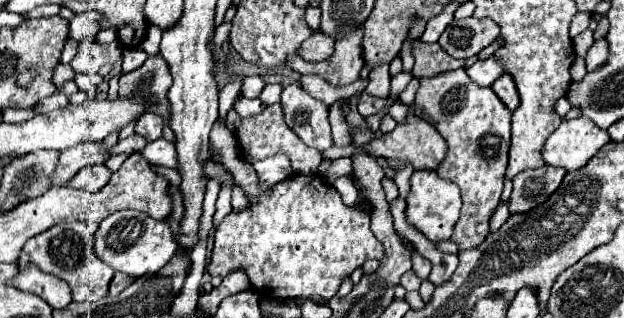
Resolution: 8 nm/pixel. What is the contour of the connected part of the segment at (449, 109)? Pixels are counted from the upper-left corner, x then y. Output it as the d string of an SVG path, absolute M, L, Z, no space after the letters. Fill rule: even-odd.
M465 68L449 70L443 74L431 76L431 78L419 78L419 84L421 86L419 86L415 102L413 102L415 104L413 114L419 116L421 120L429 122L445 138L449 152L447 152L447 158L443 160L443 164L439 166L437 174L445 180L455 182L461 190L461 198L463 198L461 218L455 226L451 240L459 244L459 250L471 250L485 240L485 236L489 232L491 210L499 204L499 198L503 192L503 174L507 168L507 152L509 152L509 140L511 140L511 112L507 110L507 106L503 106L503 102L491 88L477 86L465 74Z

